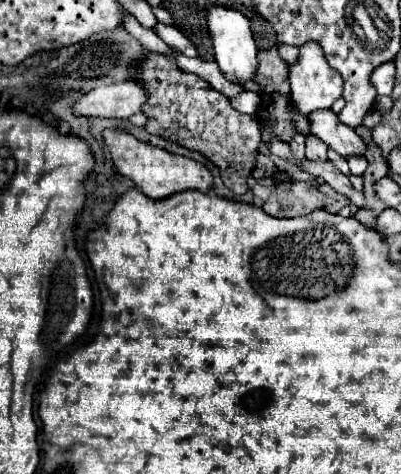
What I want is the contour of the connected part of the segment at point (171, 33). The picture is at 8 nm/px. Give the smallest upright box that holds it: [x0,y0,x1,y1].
[155,23,197,57]

